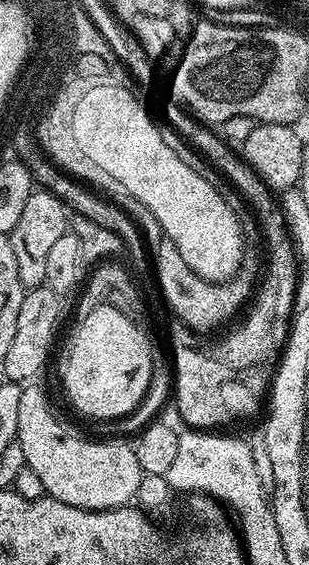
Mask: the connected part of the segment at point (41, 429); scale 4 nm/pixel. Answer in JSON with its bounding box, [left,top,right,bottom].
[16,386,143,510]

